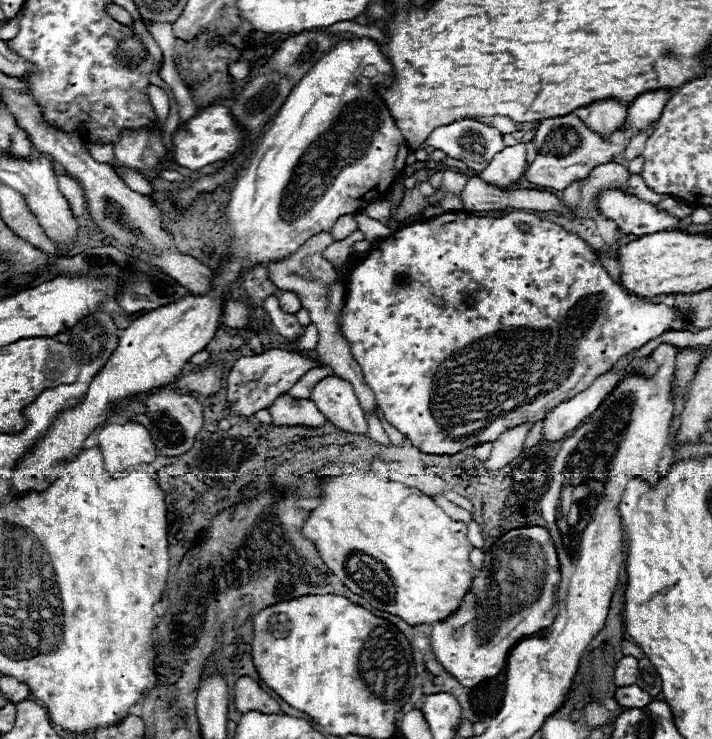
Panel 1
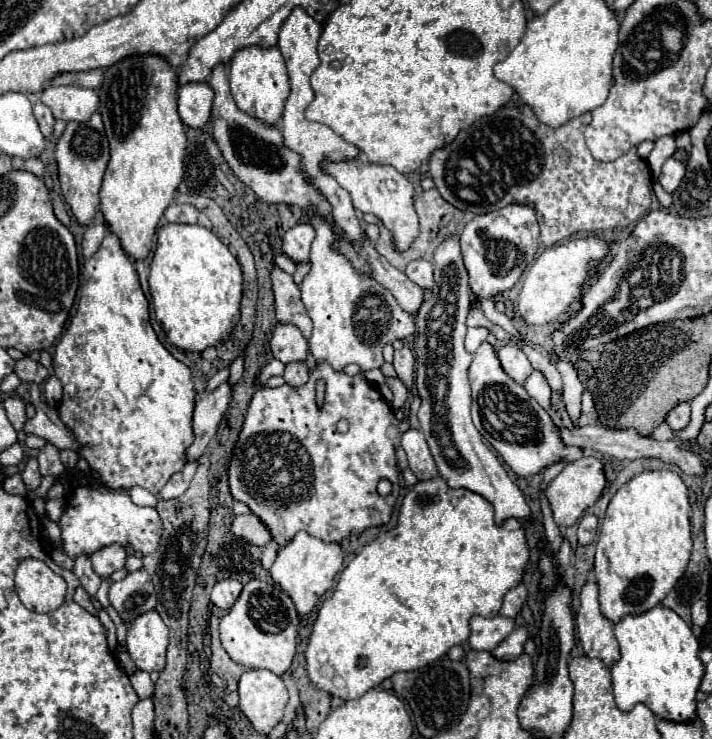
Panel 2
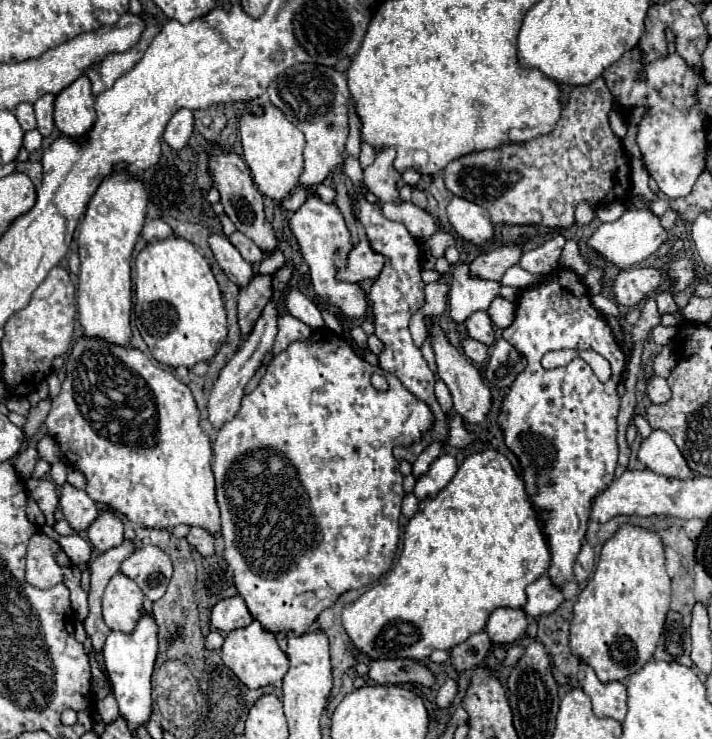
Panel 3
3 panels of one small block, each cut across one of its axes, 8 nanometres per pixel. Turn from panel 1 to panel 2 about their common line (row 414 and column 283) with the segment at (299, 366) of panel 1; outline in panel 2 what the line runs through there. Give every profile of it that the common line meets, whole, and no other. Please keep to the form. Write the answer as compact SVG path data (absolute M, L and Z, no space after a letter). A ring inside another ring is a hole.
M298 224L294 228L290 228L284 238L282 238L282 252L286 256L290 256L296 264L298 262L306 262L310 256L310 244L314 240L316 232L312 224Z

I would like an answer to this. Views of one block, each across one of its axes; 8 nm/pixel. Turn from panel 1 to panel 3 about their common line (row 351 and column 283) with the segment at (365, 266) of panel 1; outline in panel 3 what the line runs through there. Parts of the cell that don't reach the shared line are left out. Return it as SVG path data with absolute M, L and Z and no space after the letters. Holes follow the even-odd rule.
M320 328L314 330L308 340L298 340L292 342L284 352L276 354L260 384L256 386L254 392L246 394L242 398L242 406L238 414L234 416L232 422L226 422L214 440L214 460L212 460L212 472L216 476L216 500L222 512L222 538L226 544L224 556L228 566L234 572L234 584L240 592L240 596L246 602L246 608L254 620L262 624L266 632L272 634L296 634L302 636L306 634L312 624L316 622L318 614L326 608L330 608L340 594L346 590L358 590L362 586L368 586L376 582L390 566L398 550L398 534L400 534L400 504L404 498L404 488L402 488L402 474L398 470L398 460L392 456L394 446L412 446L422 440L422 436L434 426L434 416L430 408L418 400L408 388L390 372L382 372L382 376L388 380L388 392L378 392L370 384L370 376L374 374L376 366L368 364L364 358L360 358L352 346L336 336L330 328Z

